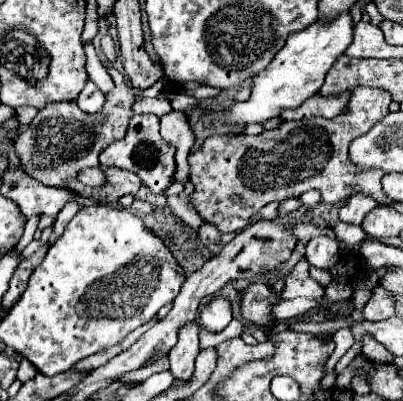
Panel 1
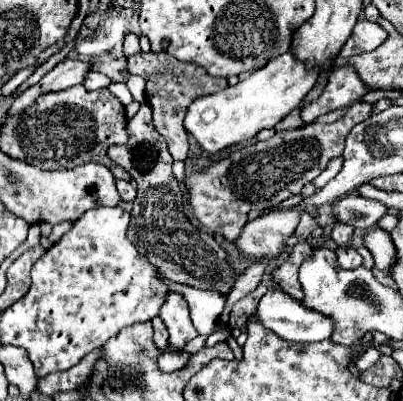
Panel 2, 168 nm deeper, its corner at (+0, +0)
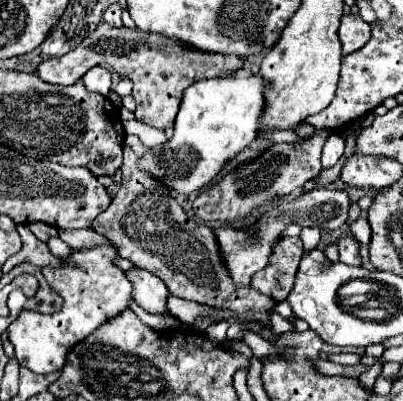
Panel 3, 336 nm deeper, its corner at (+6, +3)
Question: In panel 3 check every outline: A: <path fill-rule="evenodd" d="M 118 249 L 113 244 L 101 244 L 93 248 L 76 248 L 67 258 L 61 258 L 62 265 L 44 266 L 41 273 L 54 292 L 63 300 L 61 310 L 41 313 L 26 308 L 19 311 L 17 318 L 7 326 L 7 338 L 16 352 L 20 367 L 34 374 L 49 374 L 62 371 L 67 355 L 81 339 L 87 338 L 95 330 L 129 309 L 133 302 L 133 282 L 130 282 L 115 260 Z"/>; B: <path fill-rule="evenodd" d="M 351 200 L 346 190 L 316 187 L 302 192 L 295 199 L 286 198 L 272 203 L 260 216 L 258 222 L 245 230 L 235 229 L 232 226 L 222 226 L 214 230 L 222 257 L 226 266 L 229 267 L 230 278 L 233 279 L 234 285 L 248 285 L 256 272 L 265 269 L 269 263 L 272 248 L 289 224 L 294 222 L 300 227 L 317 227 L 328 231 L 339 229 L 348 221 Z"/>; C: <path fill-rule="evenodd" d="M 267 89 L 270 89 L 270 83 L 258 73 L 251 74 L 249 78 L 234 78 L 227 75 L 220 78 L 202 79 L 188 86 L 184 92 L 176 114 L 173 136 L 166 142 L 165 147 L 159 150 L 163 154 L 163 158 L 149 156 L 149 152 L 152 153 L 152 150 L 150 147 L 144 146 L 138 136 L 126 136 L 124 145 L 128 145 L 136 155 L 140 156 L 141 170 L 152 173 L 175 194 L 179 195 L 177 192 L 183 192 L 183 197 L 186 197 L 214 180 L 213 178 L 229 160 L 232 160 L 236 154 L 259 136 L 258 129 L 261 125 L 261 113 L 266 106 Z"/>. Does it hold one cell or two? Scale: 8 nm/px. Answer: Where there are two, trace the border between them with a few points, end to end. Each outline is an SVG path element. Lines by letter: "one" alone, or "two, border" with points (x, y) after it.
A: one
B: one
C: one

